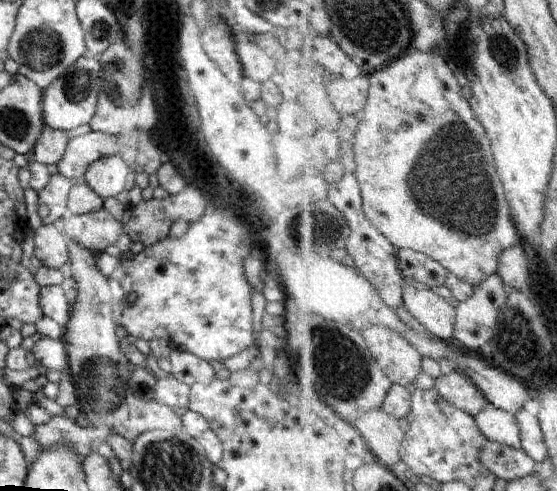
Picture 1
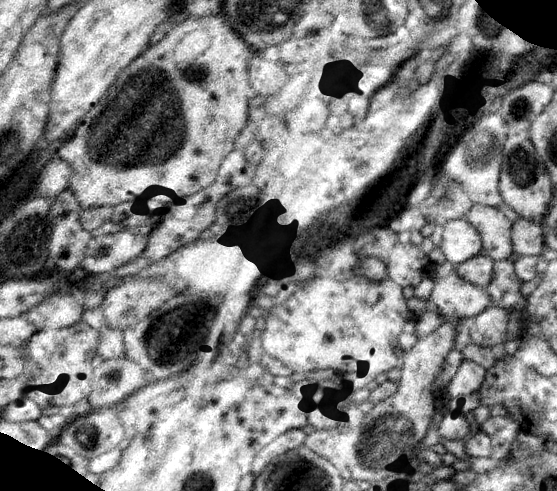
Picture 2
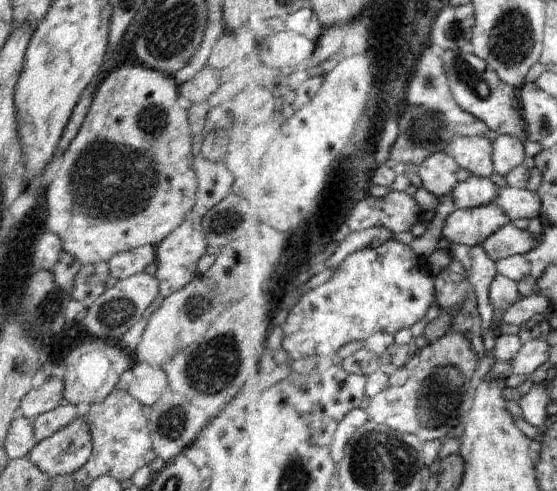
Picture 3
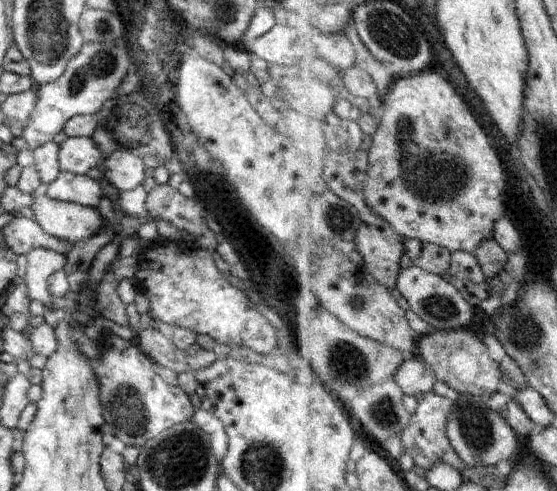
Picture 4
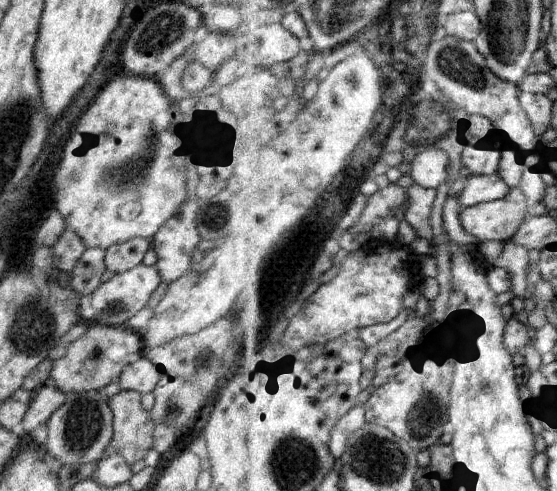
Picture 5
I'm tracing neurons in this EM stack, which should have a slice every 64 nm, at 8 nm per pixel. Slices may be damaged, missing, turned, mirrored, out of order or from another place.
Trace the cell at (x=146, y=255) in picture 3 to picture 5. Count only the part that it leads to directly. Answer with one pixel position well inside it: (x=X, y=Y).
(x=121, y=258)

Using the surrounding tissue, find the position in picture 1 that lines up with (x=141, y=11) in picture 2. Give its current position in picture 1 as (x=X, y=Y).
(x=491, y=77)

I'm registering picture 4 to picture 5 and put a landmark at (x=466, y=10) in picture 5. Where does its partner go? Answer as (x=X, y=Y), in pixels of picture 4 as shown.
(x=90, y=10)

